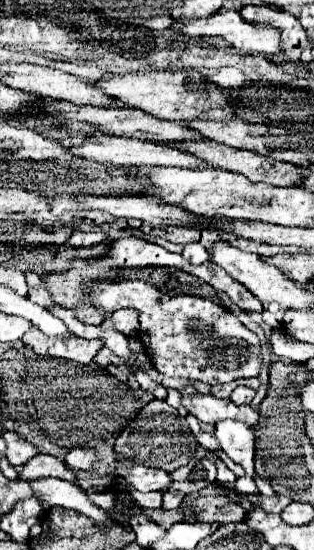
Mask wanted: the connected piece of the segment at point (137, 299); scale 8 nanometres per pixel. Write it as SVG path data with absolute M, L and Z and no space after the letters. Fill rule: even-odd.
M113 281L103 283L89 291L87 303L77 309L77 317L83 323L99 325L105 311L117 311L121 307L133 307L139 311L139 339L143 341L147 355L159 373L167 377L199 379L209 385L229 383L235 379L257 377L261 371L261 341L257 333L247 329L233 311L223 303L209 303L209 299L197 299L195 295L169 295L161 287L147 281ZM223 337L235 337L243 341L217 341Z

